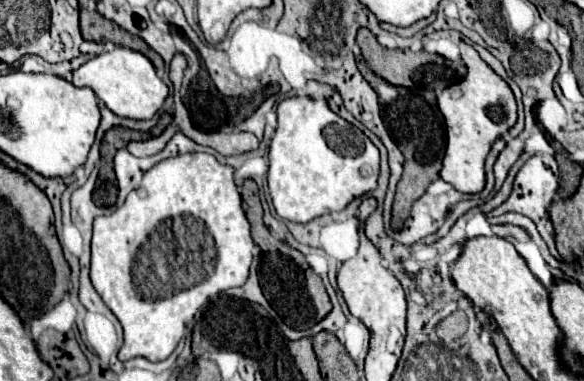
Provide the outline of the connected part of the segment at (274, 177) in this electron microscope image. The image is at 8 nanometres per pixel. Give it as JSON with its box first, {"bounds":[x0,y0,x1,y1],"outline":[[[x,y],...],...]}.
{"bounds":[269,96,379,222],"outline":[[[307,96],[287,98],[277,106],[277,130],[269,148],[269,194],[273,206],[283,220],[291,222],[311,222],[323,214],[341,212],[355,198],[365,196],[377,188],[379,178],[379,150],[377,146],[353,124],[339,118],[325,100],[311,100]]]}

